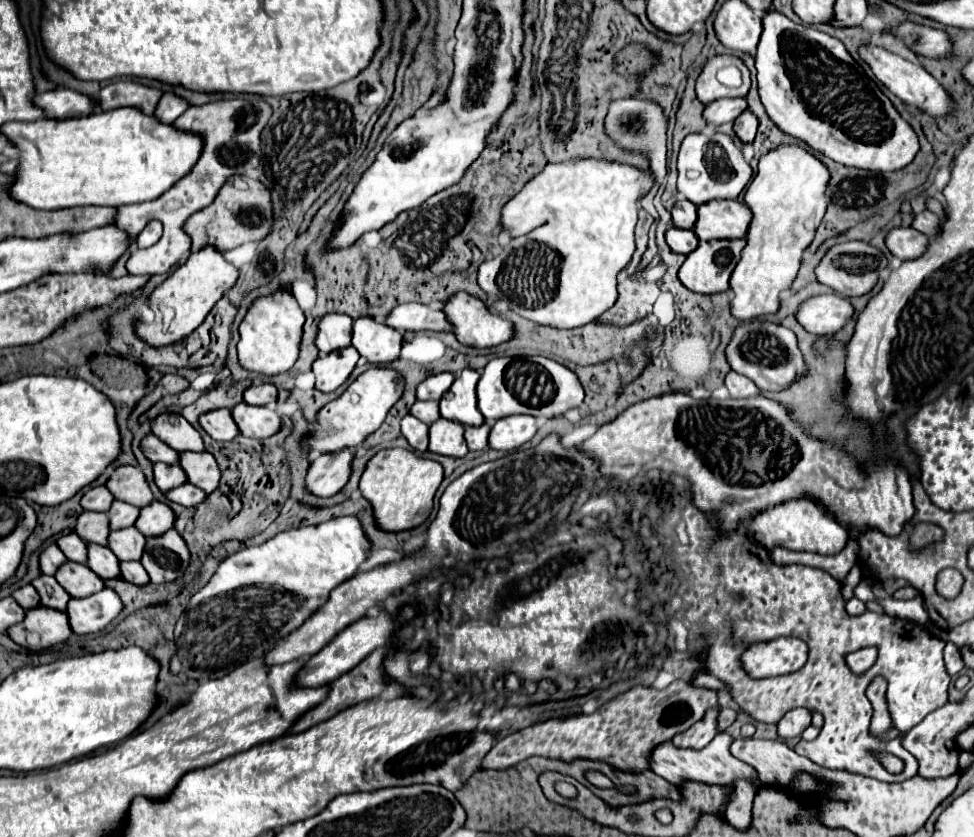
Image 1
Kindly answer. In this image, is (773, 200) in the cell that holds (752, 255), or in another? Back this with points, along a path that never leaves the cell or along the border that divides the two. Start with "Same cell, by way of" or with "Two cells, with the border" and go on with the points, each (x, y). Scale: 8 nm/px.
Same cell, by way of (759, 228)

